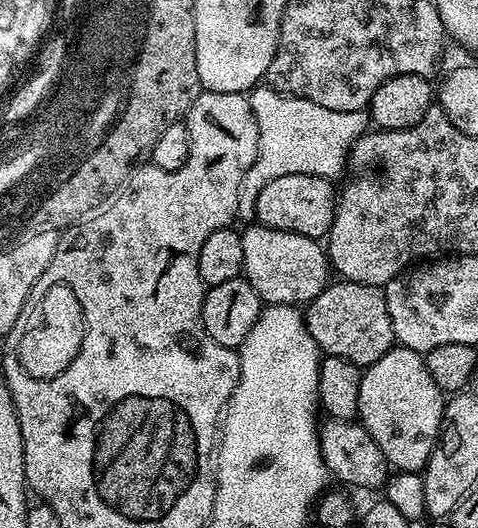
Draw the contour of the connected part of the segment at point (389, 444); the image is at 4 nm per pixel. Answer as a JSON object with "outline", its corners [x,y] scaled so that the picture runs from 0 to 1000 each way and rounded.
{"outline":[[[826,653],[810,669],[801,669],[793,684],[785,684],[755,705],[747,777],[751,799],[768,813],[768,820],[776,820],[776,828],[785,828],[785,843],[801,850],[801,866],[814,875],[816,886],[831,892],[887,894],[893,873],[914,841],[933,761],[933,750],[918,737],[918,729],[910,729],[889,689],[889,672],[879,665]]]}

